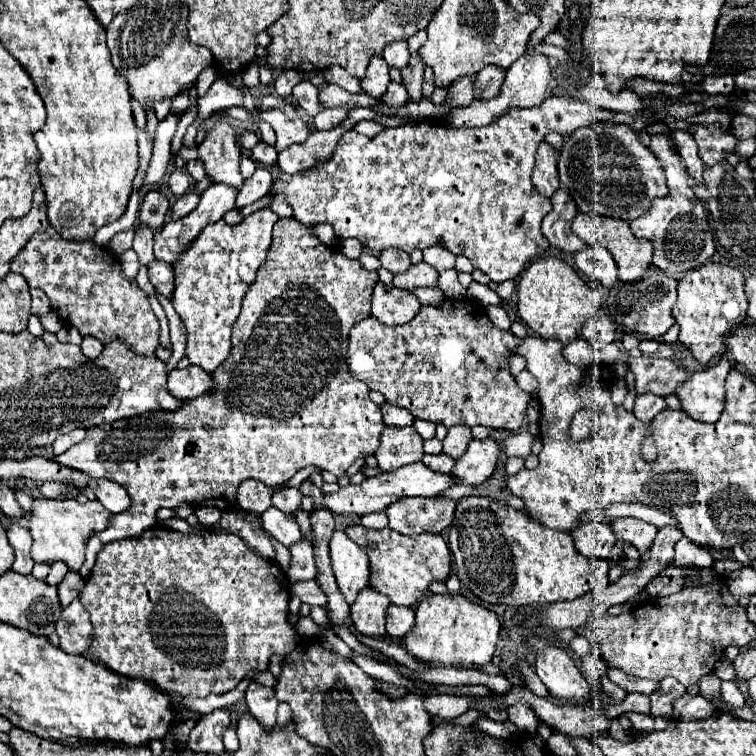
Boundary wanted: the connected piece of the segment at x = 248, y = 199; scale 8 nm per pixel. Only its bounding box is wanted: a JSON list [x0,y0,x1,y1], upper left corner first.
[236,167,272,207]

